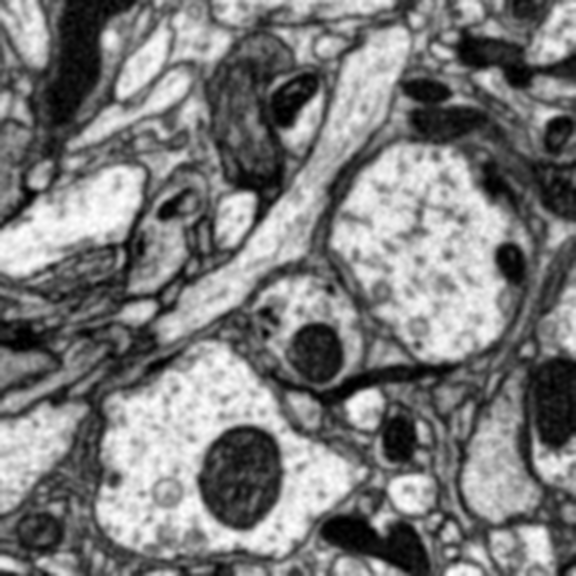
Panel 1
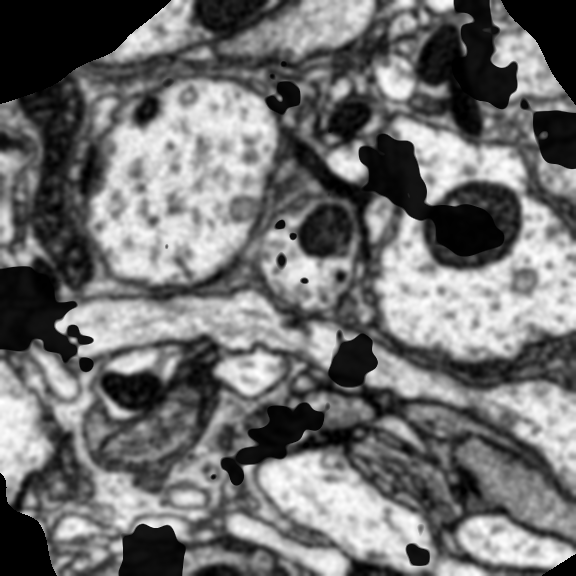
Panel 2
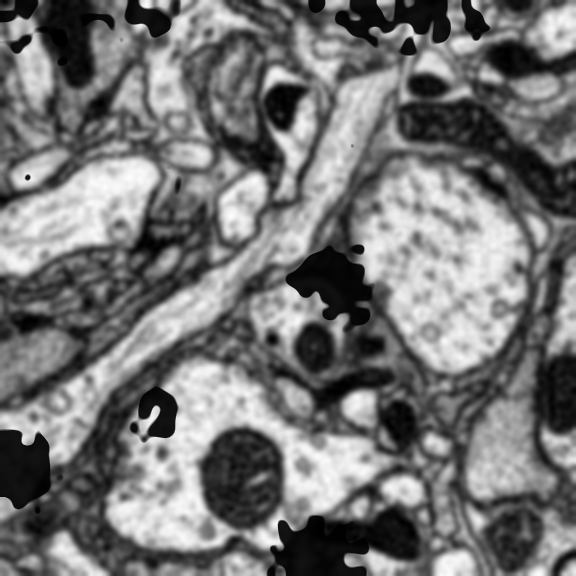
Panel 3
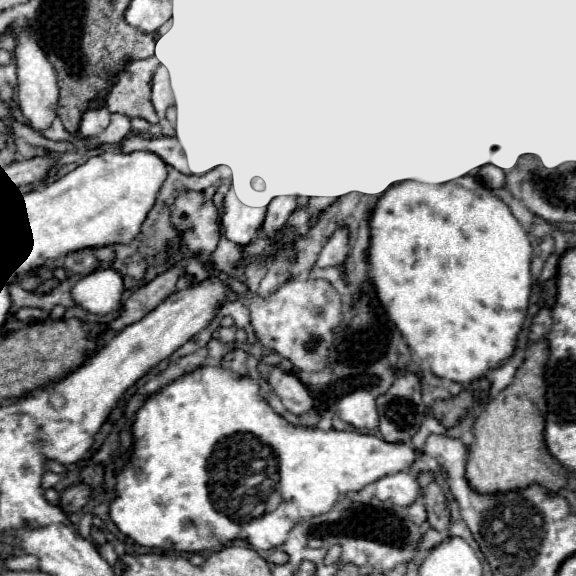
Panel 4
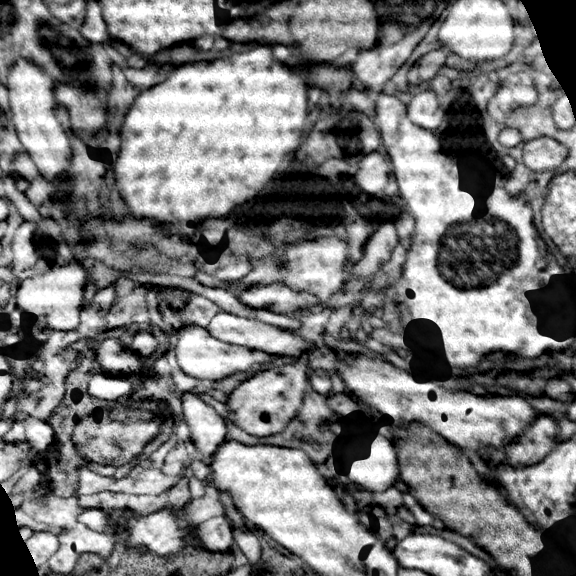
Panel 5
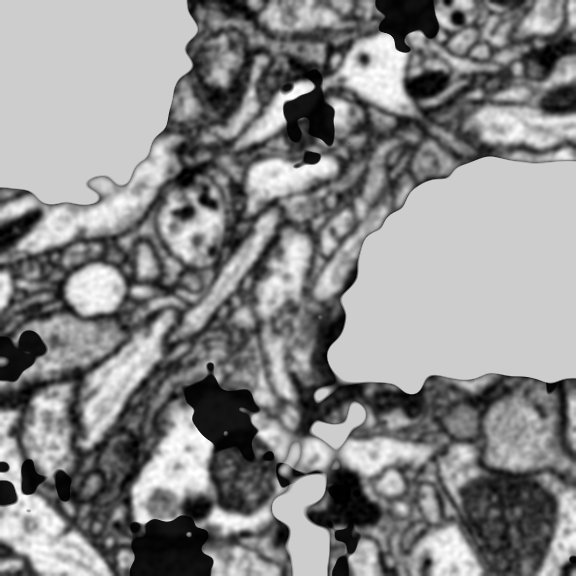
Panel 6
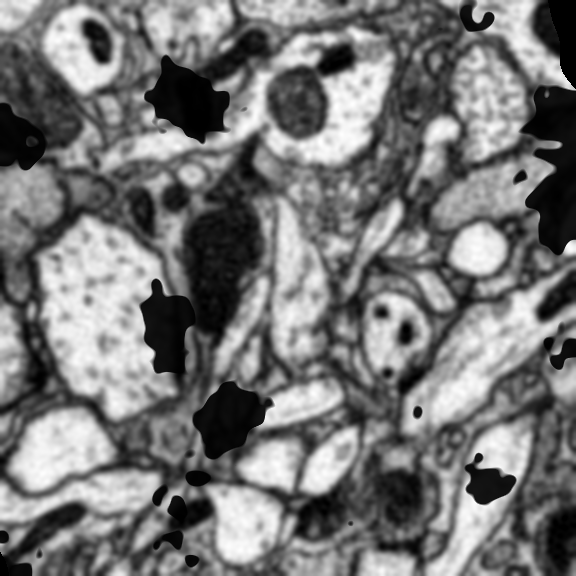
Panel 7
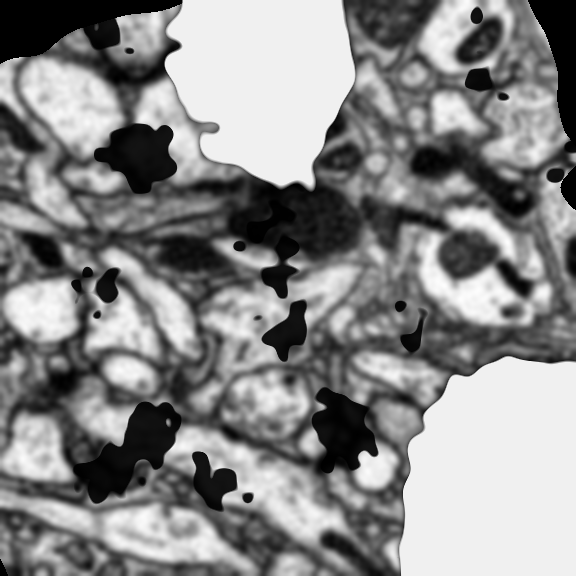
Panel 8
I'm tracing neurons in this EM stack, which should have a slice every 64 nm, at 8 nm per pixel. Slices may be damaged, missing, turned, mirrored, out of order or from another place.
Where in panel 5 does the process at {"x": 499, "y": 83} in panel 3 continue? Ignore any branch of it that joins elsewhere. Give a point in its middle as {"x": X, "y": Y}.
{"x": 0, "y": 210}

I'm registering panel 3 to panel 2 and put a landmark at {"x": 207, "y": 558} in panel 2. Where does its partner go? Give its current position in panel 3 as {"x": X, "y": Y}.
{"x": 104, "y": 75}

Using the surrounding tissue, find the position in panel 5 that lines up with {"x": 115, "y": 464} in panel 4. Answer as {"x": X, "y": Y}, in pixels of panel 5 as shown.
{"x": 520, "y": 373}

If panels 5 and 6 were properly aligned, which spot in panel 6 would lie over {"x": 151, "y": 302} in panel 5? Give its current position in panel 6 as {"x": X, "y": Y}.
{"x": 332, "y": 157}

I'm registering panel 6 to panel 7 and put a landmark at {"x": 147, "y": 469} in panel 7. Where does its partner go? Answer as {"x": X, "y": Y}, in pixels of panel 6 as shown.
{"x": 462, "y": 139}

